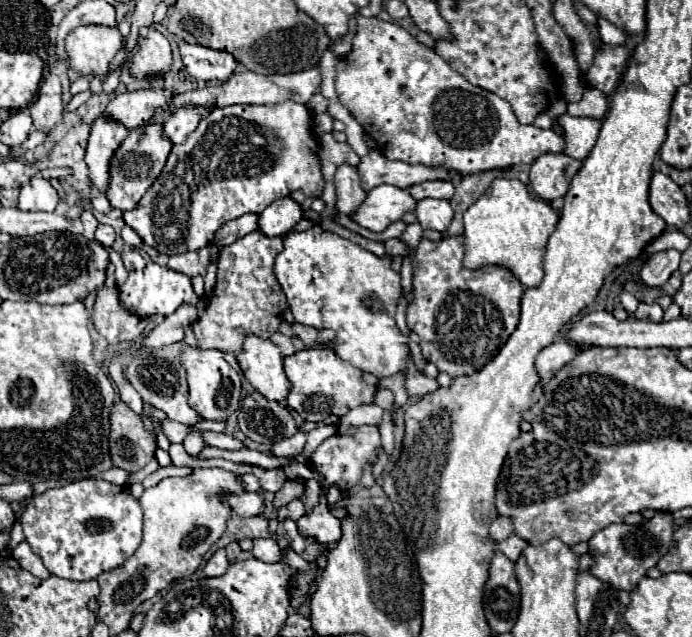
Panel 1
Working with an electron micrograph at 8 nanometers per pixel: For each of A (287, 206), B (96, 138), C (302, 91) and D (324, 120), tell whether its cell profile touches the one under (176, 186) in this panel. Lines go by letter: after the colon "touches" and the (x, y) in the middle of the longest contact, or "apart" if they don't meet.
A: touches (272, 202)
B: apart
C: touches (260, 104)
D: touches (312, 126)

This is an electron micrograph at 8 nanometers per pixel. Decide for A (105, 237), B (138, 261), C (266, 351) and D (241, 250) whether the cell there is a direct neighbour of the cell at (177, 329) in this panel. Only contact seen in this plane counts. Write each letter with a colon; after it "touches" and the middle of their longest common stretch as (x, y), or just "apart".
A: apart
B: apart
C: apart
D: touches (204, 313)

